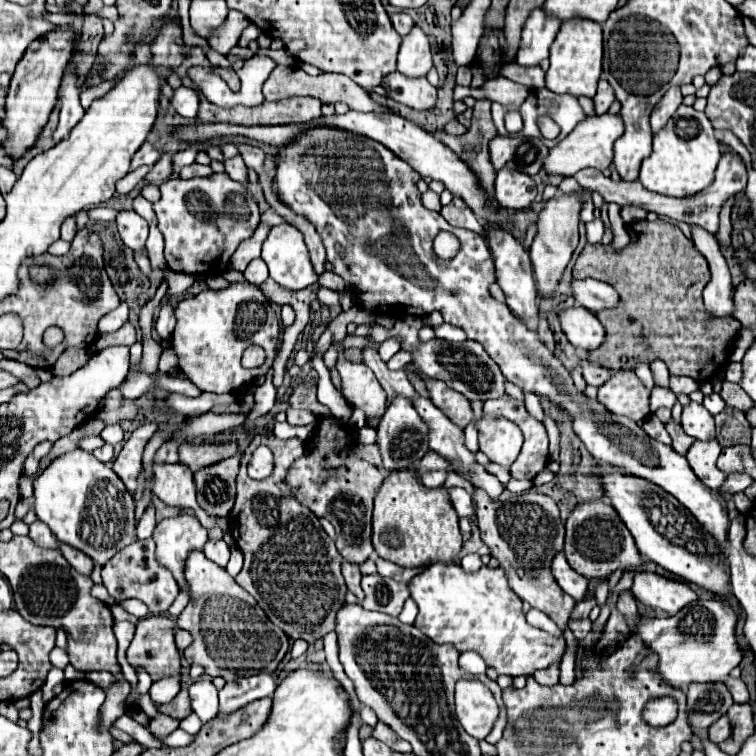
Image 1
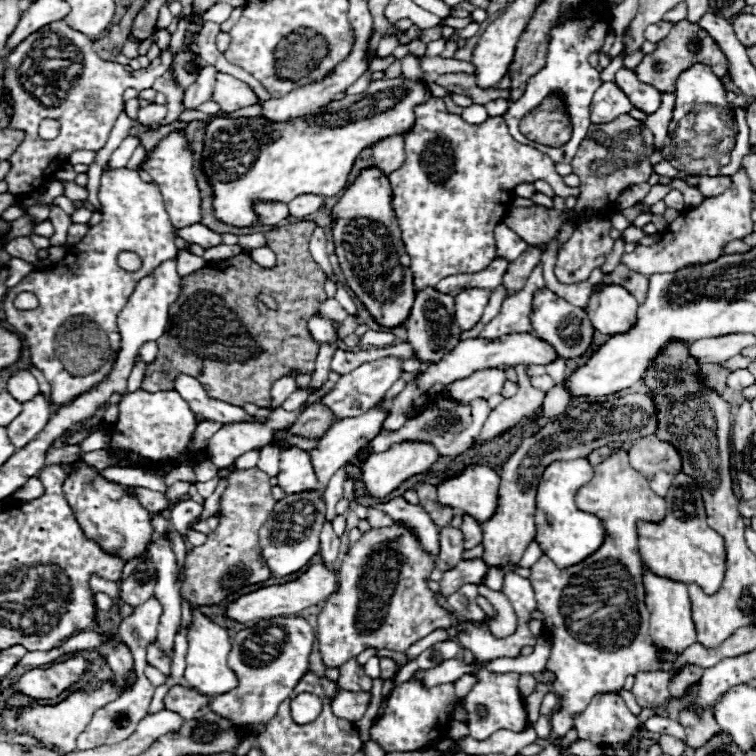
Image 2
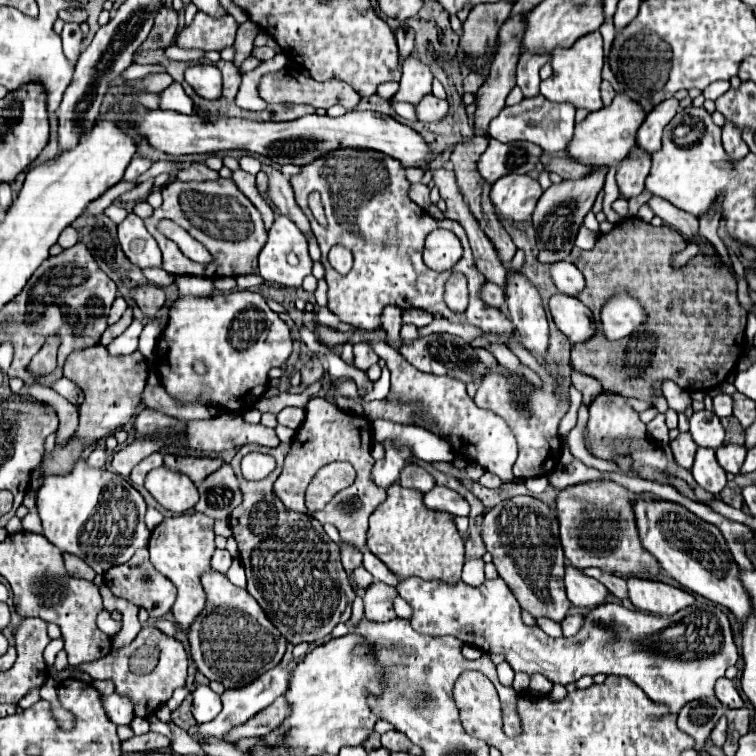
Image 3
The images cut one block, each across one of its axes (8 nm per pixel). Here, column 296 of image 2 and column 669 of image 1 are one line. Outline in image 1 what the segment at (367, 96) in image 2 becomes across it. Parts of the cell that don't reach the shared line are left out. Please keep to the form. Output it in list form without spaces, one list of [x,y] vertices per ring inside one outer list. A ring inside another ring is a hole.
[[[680,106],[674,118],[654,134],[652,154],[642,160],[640,166],[640,184],[646,190],[664,194],[664,196],[690,196],[712,184],[714,170],[720,160],[720,140],[714,136],[714,128],[704,116],[704,112],[692,110],[692,106]]]

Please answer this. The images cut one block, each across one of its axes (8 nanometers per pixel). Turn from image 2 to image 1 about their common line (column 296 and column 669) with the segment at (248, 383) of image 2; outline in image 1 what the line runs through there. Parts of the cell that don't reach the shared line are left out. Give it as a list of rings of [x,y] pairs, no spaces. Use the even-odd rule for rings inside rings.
[[[664,220],[632,222],[628,224],[628,234],[630,244],[618,254],[612,246],[586,244],[574,264],[576,280],[596,278],[600,282],[608,282],[620,294],[620,302],[616,308],[596,312],[598,320],[606,328],[606,340],[598,350],[588,352],[588,360],[608,366],[612,372],[632,370],[636,362],[650,364],[652,360],[664,360],[672,376],[690,376],[694,380],[702,378],[702,382],[710,382],[730,362],[730,346],[734,334],[740,330],[740,322],[732,316],[712,318],[706,314],[702,304],[702,290],[710,280],[706,258],[696,250],[694,242],[682,234],[678,226]]]

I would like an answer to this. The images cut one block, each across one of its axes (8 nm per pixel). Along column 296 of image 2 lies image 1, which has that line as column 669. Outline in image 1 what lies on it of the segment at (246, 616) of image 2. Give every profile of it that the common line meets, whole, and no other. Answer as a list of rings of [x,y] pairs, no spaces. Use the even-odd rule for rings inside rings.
[[[638,572],[634,576],[632,592],[644,606],[664,610],[668,614],[676,614],[690,602],[698,600],[698,594],[690,588],[690,584],[670,580],[654,572]]]

